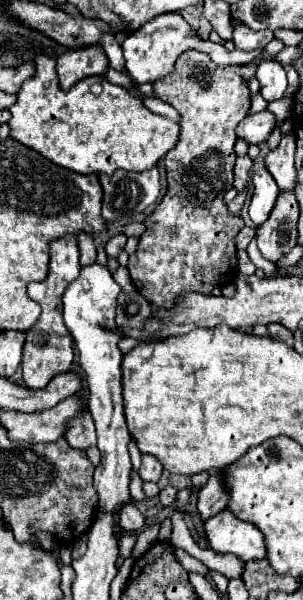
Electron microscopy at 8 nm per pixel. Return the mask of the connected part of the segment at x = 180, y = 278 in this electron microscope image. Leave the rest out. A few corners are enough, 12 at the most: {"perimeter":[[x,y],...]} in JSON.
{"perimeter":[[181,54],[167,194],[129,276],[155,308],[237,278],[237,124],[255,64]]}

